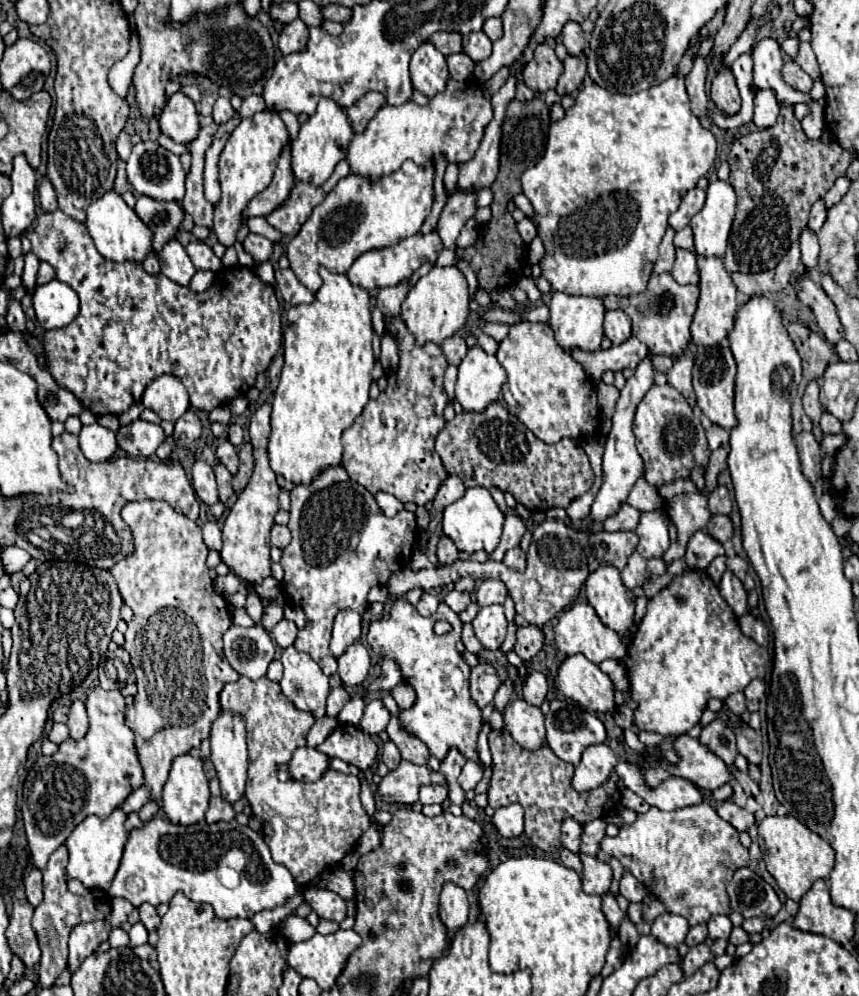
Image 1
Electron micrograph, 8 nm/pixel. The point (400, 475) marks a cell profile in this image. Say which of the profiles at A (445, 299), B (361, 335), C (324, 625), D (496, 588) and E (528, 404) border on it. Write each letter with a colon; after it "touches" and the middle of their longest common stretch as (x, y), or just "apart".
A: touches (414, 335)
B: touches (348, 428)
C: touches (356, 481)
D: apart
E: apart

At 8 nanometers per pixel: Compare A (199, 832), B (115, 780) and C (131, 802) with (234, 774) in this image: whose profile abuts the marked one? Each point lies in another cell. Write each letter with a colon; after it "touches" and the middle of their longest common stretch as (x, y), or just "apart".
A: apart
B: apart
C: apart

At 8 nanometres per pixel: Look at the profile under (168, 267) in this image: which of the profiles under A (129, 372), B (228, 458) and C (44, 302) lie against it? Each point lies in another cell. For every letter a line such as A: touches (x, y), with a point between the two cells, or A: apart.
A: touches (173, 280)
B: apart
C: apart

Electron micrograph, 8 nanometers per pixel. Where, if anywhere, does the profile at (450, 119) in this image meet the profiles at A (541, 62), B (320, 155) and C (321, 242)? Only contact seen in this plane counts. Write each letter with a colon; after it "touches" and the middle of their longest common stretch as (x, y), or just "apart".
A: apart
B: touches (346, 146)
C: touches (391, 172)

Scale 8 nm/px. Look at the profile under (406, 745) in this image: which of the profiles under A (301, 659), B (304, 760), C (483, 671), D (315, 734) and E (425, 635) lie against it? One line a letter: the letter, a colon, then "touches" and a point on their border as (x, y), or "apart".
A: apart
B: apart
C: apart
D: apart
E: touches (414, 736)

